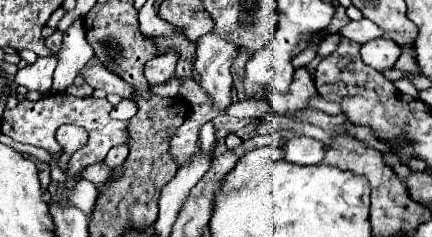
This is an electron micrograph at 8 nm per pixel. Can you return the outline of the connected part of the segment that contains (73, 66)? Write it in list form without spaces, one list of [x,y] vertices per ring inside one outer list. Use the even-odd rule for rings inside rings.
[[[77,20],[63,33],[63,43],[57,53],[57,69],[51,91],[61,93],[69,85],[73,85],[73,79],[79,75],[79,71],[91,57],[93,47],[87,43],[85,25]]]

